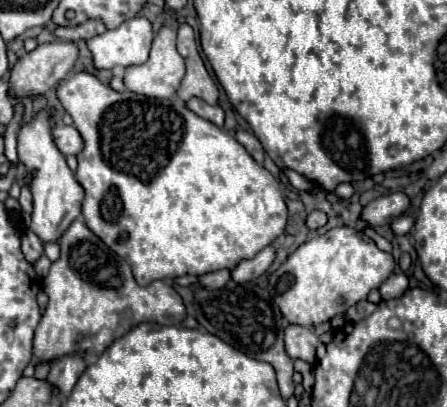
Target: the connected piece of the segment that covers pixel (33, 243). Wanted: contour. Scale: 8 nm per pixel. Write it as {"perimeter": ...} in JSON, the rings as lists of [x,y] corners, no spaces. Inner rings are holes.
{"perimeter":[[[25,231],[21,235],[21,251],[29,263],[35,263],[43,253],[43,243],[39,241],[39,237],[33,231]]]}

